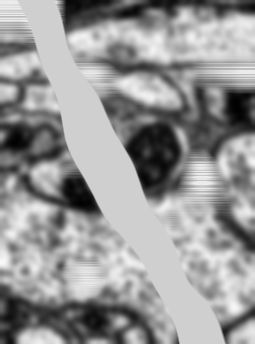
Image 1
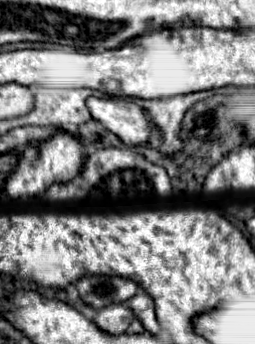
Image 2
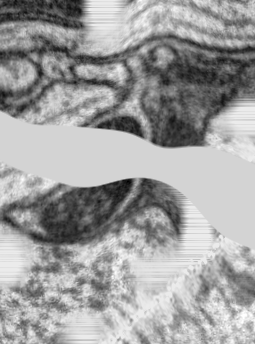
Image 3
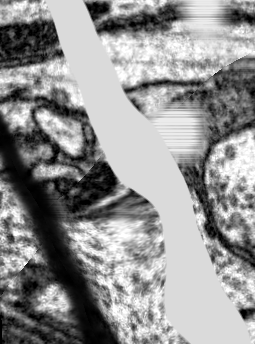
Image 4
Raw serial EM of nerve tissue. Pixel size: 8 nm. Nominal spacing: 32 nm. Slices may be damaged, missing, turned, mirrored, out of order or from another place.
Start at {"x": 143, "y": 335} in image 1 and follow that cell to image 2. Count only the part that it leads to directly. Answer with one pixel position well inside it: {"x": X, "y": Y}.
{"x": 143, "y": 307}

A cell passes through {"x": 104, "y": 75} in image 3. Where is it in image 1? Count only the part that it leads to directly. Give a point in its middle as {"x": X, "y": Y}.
{"x": 153, "y": 92}

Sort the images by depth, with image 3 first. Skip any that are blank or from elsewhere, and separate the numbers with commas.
3, 4, 2, 1

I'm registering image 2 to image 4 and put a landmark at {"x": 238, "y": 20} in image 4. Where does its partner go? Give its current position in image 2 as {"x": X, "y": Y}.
{"x": 250, "y": 30}

